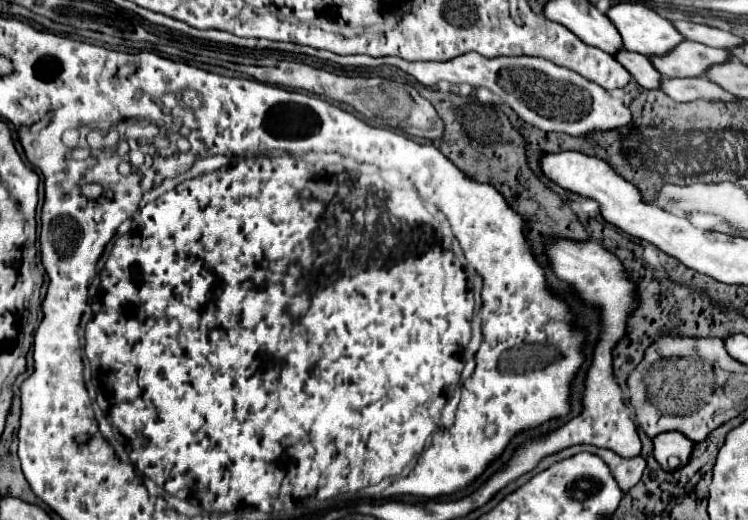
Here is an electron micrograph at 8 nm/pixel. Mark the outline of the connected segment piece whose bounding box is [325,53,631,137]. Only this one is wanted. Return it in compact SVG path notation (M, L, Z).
M329 53L329 59L325 61L333 61L337 65L343 65L343 67L381 67L381 65L391 65L391 67L397 67L409 75L413 75L419 83L427 85L427 87L433 87L437 85L439 81L449 81L453 85L461 85L461 83L469 83L473 87L487 87L491 89L495 95L503 97L509 107L525 121L525 123L531 123L533 127L537 129L543 129L543 131L555 131L555 133L565 133L565 135L571 135L571 137L589 137L593 135L593 131L613 131L613 129L621 129L625 125L631 123L631 111L623 105L621 99L613 97L609 91L605 91L603 87L599 87L597 83L591 83L587 79L583 79L581 75L573 73L573 71L567 71L565 67L559 67L559 65L553 65L551 61L547 59L541 59L541 57L495 57L495 59L487 59L479 53L463 53L451 61L443 61L443 63L435 63L435 61L403 61L399 57L369 57L369 55L335 55L335 53Z

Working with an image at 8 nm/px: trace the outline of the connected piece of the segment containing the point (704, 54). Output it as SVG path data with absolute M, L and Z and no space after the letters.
M683 41L663 57L651 57L651 63L663 77L703 77L709 67L727 63L731 55L695 41Z

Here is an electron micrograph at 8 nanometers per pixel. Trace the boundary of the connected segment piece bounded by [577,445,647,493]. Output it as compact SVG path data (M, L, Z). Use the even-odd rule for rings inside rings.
M577 445L577 451L591 451L591 453L599 455L611 467L611 473L617 479L623 493L627 493L633 485L639 483L643 471L647 467L647 461L641 455L633 457L633 459L625 459L625 457L617 455L615 451L599 449L599 447L591 447L591 445Z

